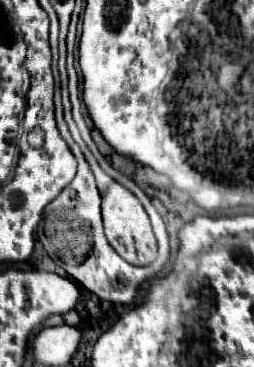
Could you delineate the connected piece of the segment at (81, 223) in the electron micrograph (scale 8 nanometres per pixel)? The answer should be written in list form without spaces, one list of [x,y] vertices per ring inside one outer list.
[[[61,107],[57,109],[57,127],[61,137],[67,141],[71,153],[75,155],[79,167],[77,167],[77,175],[75,179],[59,193],[59,197],[55,201],[51,201],[45,209],[43,209],[43,231],[45,237],[51,241],[53,245],[53,253],[59,259],[59,265],[77,281],[81,283],[85,289],[89,289],[91,293],[95,293],[97,297],[111,301],[111,303],[123,303],[123,305],[131,305],[139,293],[139,287],[149,281],[151,277],[155,277],[169,261],[169,237],[167,231],[159,231],[153,229],[158,242],[158,257],[155,263],[147,265],[147,267],[131,267],[127,261],[123,261],[121,257],[117,257],[115,249],[107,243],[105,233],[103,233],[103,223],[101,223],[101,211],[99,211],[99,191],[93,179],[93,173],[83,157],[83,153],[79,151],[79,147],[75,145],[75,141],[69,135],[69,129],[63,121],[63,113]]]

